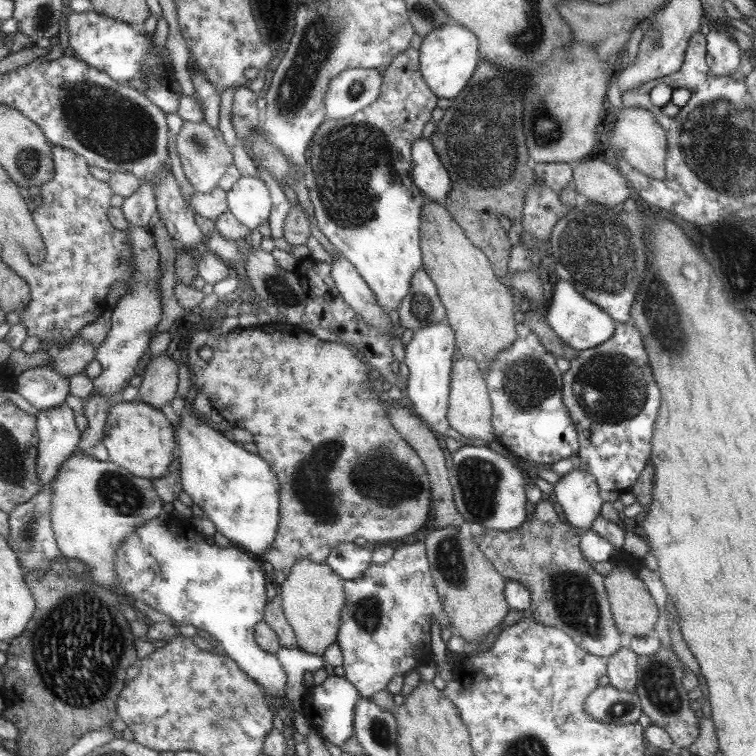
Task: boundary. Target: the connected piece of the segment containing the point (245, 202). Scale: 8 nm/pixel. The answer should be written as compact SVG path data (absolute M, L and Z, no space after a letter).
M241 176L227 192L228 211L246 228L268 223L272 200L266 183L260 177Z

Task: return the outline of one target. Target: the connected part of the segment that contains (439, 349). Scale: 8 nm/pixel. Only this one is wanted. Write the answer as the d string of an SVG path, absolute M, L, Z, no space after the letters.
M447 321L430 322L420 330L414 330L412 340L406 345L404 364L409 368L409 378L405 381L408 398L413 404L411 411L435 434L462 440L462 434L450 426L448 419L450 372L457 359L456 332Z

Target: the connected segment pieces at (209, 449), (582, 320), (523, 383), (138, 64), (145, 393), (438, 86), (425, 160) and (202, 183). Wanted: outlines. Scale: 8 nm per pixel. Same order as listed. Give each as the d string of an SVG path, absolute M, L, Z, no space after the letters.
M184 411L179 418L176 417L176 424L178 424L178 450L179 450L179 460L180 460L180 478L182 478L183 490L192 499L195 506L201 508L205 517L214 522L218 532L222 533L226 538L230 539L232 545L236 545L239 549L244 549L247 553L254 554L254 556L262 556L266 550L274 543L274 538L277 534L277 529L279 526L279 508L280 506L280 484L278 484L278 478L274 474L274 470L270 468L270 464L266 460L262 460L260 456L256 454L250 454L249 450L230 442L228 438L224 438L220 432L212 430L210 426L206 426L200 416L191 416L189 413Z
M558 279L558 284L553 284L553 288L553 296L549 298L550 308L548 308L546 321L567 345L578 351L593 349L608 341L616 332L616 322L613 317L601 310L596 303L589 302L573 283Z
M524 322L518 323L517 340L510 348L498 353L498 358L494 365L490 365L486 378L489 379L490 398L494 405L494 430L502 446L506 446L511 454L532 462L550 465L564 459L579 462L580 435L568 407L562 402L562 372L556 368L554 354L545 349L545 345L531 327Z
M72 11L69 16L71 46L81 61L105 71L115 82L126 82L140 76L144 62L151 52L151 42L147 36L136 32L136 28L128 26L120 19L103 15L98 11L77 13Z
M166 352L158 357L151 357L144 371L144 378L138 387L138 400L149 403L158 409L168 409L177 395L179 383L179 363Z
M450 22L443 28L430 32L422 41L420 48L421 74L425 77L430 91L438 99L458 98L474 76L474 70L481 54L478 54L478 38L468 27L456 22Z
M420 137L412 148L413 179L428 199L444 203L452 190L452 180L436 155L430 139Z
M205 120L184 121L180 132L176 134L176 150L182 161L186 178L196 191L203 193L216 189L224 172L228 171L232 164L230 149L222 138L222 132L218 128L210 128Z

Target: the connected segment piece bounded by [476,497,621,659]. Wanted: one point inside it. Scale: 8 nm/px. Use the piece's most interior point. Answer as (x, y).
(543, 554)

